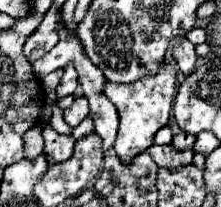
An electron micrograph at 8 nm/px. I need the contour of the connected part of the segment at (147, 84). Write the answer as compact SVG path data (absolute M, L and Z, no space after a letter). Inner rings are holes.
M163 64L161 72L157 76L147 76L147 78L137 80L133 84L113 84L113 82L107 82L105 94L115 104L117 112L119 112L119 118L121 118L117 140L115 140L117 156L125 164L129 164L129 162L133 162L133 158L137 154L141 154L149 146L153 146L153 138L155 138L157 130L167 126L167 122L169 122L171 106L173 106L173 100L175 100L175 94L177 94L175 70L173 70L171 64Z

